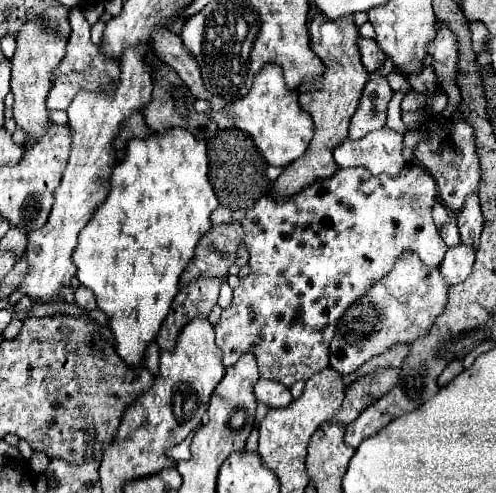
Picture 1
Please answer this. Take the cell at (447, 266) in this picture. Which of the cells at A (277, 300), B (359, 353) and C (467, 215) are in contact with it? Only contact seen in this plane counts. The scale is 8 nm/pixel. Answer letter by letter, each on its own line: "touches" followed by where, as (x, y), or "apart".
A: touches (443, 256)
B: touches (443, 276)
C: touches (468, 245)

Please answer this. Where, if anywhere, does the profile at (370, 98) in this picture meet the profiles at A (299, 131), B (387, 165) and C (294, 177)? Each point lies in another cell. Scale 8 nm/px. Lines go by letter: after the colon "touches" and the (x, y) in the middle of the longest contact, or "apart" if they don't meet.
A: apart
B: touches (366, 135)
C: touches (357, 106)

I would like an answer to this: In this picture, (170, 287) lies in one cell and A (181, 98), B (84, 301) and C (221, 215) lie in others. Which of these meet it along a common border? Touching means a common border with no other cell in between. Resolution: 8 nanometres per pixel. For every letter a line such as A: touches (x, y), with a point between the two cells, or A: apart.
A: touches (183, 129)
B: touches (92, 292)
C: touches (211, 214)

